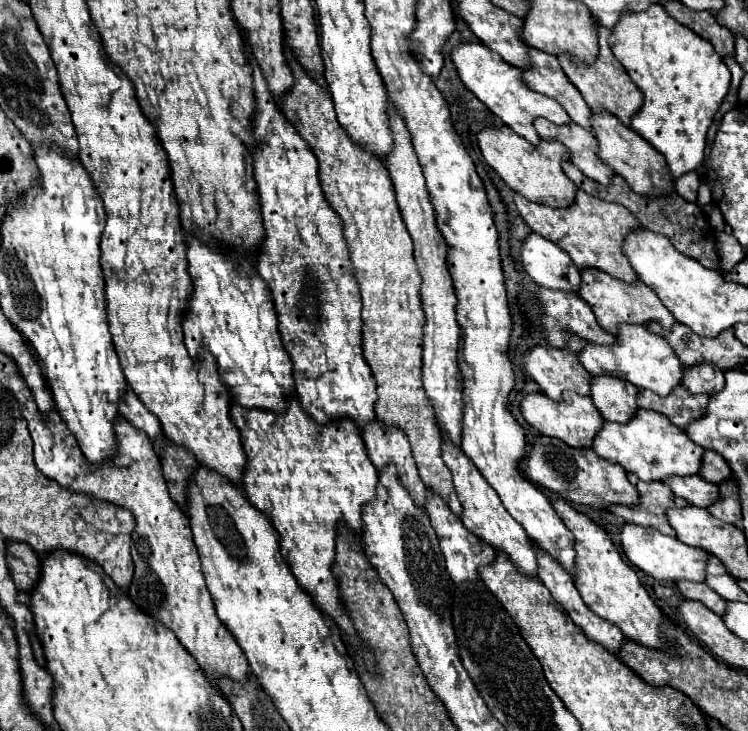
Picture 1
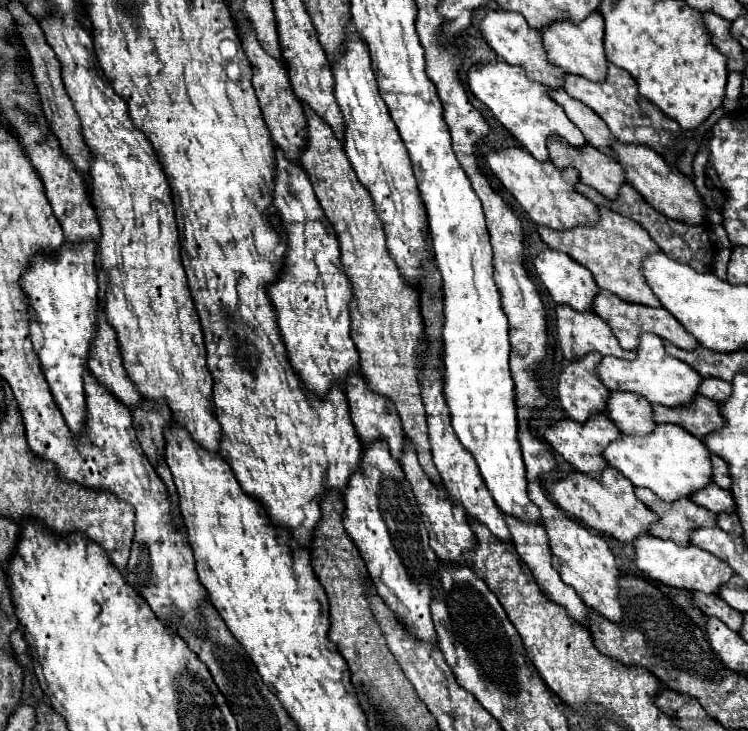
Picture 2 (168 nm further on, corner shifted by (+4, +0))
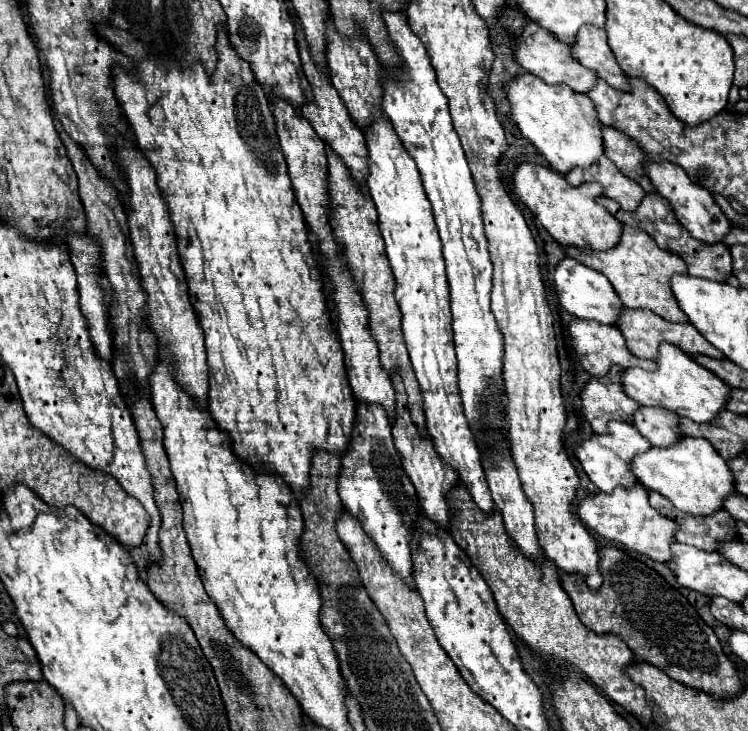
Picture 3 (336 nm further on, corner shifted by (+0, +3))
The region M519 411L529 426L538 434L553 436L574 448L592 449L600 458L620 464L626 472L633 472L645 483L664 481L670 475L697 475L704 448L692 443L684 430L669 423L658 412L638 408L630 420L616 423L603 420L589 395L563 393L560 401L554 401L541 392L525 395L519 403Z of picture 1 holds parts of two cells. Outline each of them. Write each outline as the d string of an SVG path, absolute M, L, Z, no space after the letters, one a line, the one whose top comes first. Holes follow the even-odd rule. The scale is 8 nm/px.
M541 392L525 395L519 403L519 411L529 426L533 426L538 434L553 436L568 446L591 449L596 434L603 426L603 418L594 406L589 395L563 393L560 401L554 401Z
M640 407L625 423L604 420L591 449L600 458L620 464L627 473L633 472L645 483L664 481L664 478L670 475L697 475L705 452L704 448L692 443L684 430L669 423L666 416Z

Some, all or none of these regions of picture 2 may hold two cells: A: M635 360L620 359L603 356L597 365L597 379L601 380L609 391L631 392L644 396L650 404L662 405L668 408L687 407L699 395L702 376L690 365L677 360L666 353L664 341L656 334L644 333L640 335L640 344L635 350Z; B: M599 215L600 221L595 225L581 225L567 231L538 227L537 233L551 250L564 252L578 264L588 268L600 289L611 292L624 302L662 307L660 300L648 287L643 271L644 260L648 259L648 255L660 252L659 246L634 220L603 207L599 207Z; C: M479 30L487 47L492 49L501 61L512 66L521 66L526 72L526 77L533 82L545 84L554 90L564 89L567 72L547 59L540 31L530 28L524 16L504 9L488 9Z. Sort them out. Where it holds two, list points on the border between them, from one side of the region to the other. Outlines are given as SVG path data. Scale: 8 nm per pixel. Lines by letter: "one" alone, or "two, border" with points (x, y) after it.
A: one
B: one
C: one

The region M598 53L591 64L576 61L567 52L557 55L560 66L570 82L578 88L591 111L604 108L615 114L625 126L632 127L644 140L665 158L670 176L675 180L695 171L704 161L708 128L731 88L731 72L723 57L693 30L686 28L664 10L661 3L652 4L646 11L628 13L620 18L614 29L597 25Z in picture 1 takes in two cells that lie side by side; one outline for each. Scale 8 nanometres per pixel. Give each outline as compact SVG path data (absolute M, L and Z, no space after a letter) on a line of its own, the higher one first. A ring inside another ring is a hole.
M661 3L652 4L643 12L628 13L626 11L612 29L609 44L612 47L612 53L624 65L630 79L643 94L643 104L631 117L629 127L632 127L664 156L674 181L686 173L695 171L705 162L704 152L708 128L713 125L715 114L731 88L731 72L723 62L723 57L712 47L712 43L671 18Z
M597 25L597 36L599 49L596 59L591 64L576 61L575 56L571 56L567 52L557 55L558 61L560 61L560 66L570 79L570 82L578 88L584 101L588 103L591 111L604 108L607 112L615 114L616 119L620 120L622 124L629 126L631 117L638 112L638 109L643 104L643 94L640 88L630 79L630 75L626 72L624 65L612 53L612 47L609 44L612 29Z

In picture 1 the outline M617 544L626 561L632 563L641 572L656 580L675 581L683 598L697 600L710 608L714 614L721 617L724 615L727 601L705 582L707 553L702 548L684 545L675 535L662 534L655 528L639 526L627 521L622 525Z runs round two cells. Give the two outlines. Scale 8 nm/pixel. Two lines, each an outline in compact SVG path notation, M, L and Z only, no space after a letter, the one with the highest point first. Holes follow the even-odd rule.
M625 521L617 544L627 562L656 580L705 581L707 553L702 548L684 545L675 535L662 534L655 528Z
M682 579L675 581L675 583L683 598L697 600L707 608L710 608L714 614L718 614L721 617L724 615L727 601L722 596L719 596L719 593L712 590L712 587L706 584L705 581L693 582Z

